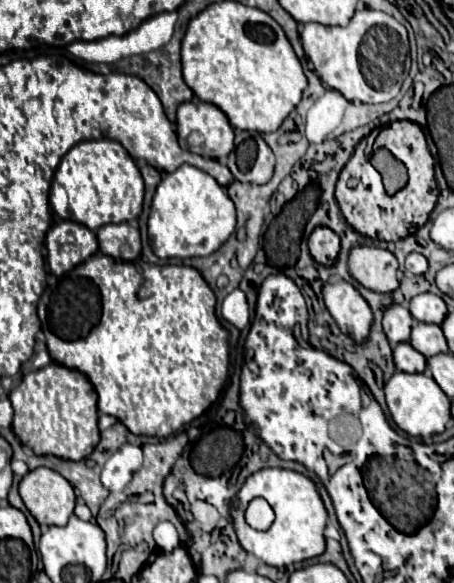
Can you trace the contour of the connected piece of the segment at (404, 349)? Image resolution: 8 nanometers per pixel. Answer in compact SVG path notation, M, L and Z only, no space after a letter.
M400 343L394 349L394 363L396 363L396 369L404 373L424 373L426 371L426 357L418 353L410 343Z

